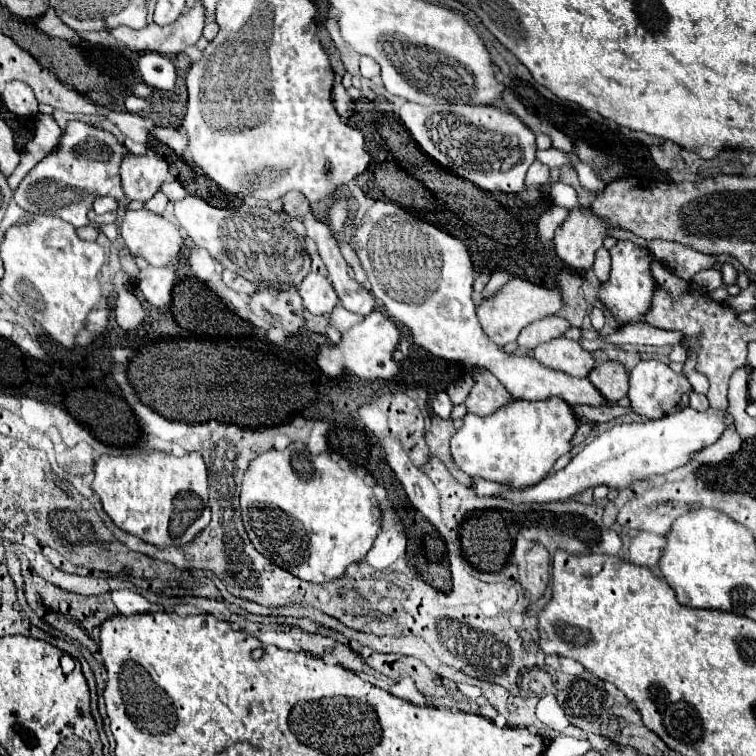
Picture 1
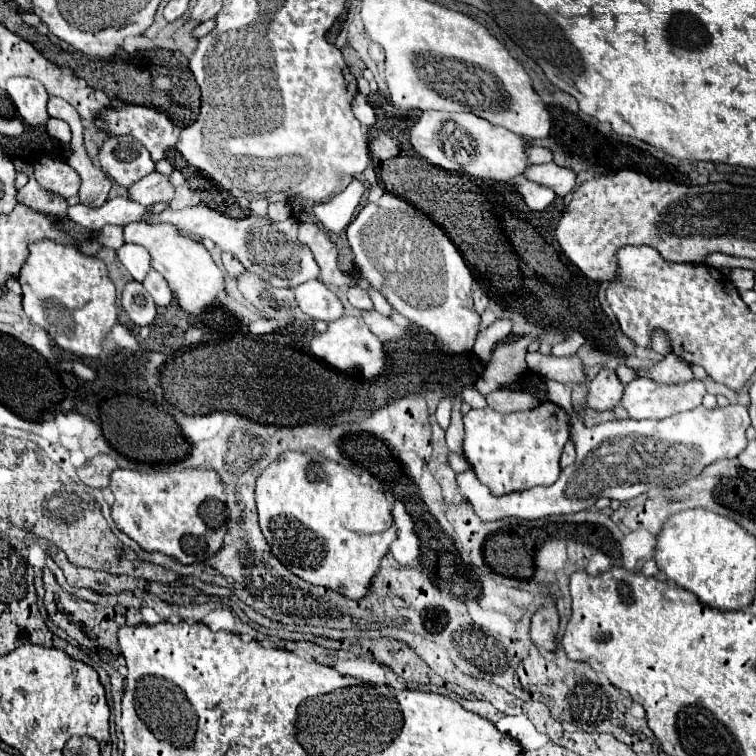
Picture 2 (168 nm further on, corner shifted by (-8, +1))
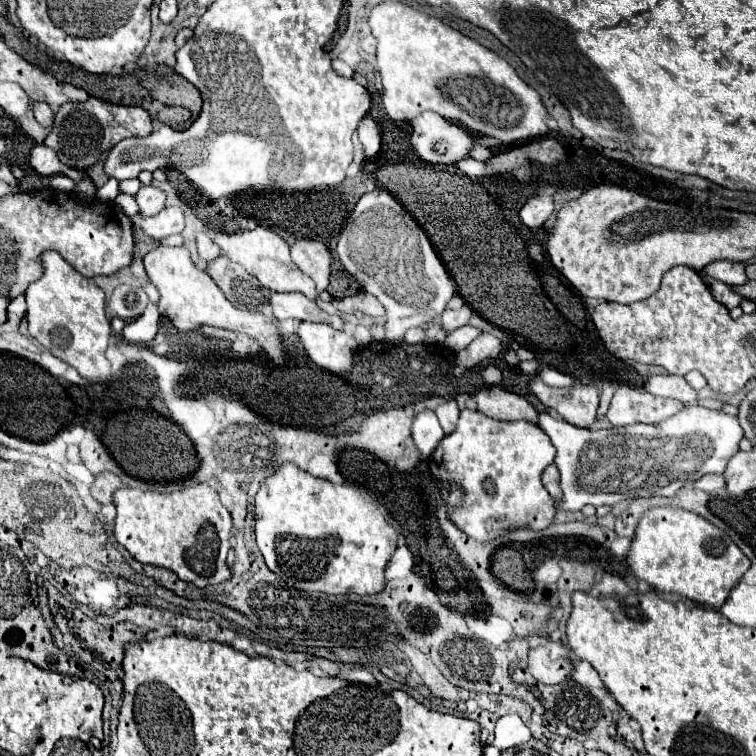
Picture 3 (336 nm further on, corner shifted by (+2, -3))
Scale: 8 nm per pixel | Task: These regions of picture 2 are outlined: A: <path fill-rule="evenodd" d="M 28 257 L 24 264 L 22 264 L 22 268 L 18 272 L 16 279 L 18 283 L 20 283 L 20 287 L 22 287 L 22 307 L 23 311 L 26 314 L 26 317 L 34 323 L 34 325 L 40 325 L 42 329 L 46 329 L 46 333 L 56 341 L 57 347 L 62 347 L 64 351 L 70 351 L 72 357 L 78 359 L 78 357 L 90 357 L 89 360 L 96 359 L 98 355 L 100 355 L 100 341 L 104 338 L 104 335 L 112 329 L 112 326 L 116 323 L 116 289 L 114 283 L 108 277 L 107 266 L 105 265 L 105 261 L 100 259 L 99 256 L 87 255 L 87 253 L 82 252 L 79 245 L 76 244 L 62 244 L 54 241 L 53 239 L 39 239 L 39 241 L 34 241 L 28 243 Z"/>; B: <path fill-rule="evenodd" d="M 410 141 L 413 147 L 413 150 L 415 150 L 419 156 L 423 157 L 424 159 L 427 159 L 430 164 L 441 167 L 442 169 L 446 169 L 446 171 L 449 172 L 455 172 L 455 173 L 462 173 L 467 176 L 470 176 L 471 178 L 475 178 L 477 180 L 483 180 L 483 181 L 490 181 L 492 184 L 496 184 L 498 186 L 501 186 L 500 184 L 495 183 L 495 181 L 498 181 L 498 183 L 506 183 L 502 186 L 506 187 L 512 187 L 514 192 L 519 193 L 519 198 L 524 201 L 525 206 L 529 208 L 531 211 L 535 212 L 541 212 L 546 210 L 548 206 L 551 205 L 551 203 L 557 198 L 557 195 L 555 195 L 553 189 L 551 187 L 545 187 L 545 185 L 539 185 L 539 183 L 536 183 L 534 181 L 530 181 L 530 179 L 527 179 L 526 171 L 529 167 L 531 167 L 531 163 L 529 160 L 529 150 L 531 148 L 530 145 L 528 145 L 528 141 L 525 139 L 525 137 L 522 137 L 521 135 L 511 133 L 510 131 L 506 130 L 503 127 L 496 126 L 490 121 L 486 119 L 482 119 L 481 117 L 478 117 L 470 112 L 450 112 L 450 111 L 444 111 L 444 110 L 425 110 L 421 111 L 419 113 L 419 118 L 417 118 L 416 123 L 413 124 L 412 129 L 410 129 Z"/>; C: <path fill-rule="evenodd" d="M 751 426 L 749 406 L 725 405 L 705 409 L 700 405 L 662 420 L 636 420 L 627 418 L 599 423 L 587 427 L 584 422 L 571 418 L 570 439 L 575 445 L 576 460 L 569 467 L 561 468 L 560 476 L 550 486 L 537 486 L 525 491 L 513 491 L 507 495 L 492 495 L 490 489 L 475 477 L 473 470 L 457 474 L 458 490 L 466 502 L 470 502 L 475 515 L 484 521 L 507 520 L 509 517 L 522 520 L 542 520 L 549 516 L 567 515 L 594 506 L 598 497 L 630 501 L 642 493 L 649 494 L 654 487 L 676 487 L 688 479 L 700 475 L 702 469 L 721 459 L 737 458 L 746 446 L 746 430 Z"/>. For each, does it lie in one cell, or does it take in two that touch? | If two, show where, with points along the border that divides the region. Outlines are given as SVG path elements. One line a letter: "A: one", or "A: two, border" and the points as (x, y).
A: one
B: one
C: one

